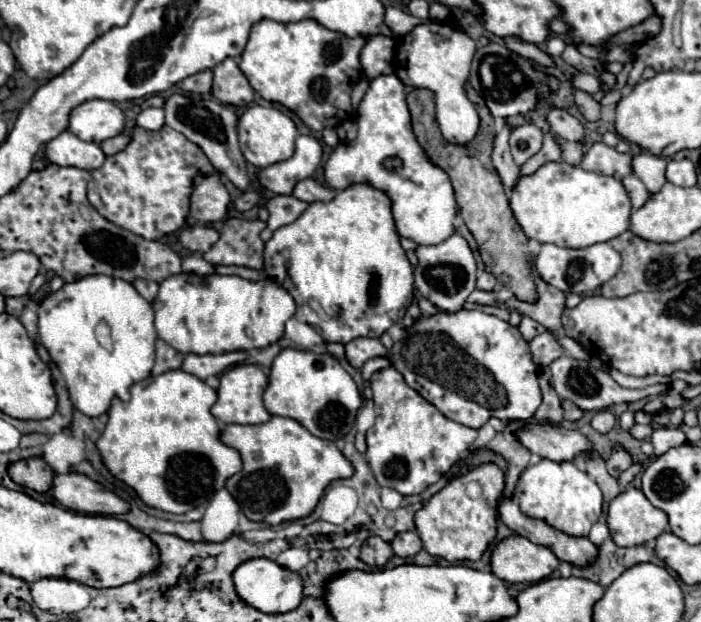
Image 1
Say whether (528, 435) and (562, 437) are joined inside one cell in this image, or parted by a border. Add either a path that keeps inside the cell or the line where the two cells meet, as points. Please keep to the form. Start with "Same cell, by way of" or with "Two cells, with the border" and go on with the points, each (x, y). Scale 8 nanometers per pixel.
Same cell, by way of (545, 436)

